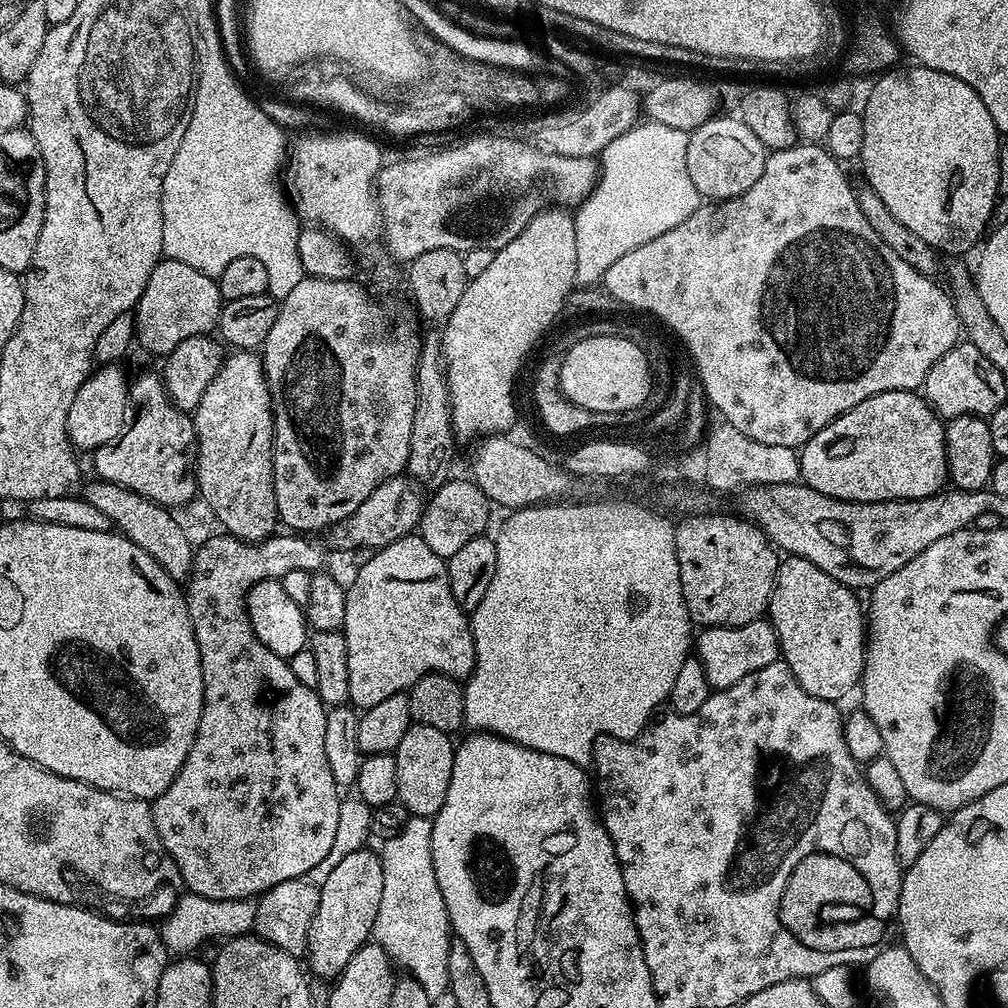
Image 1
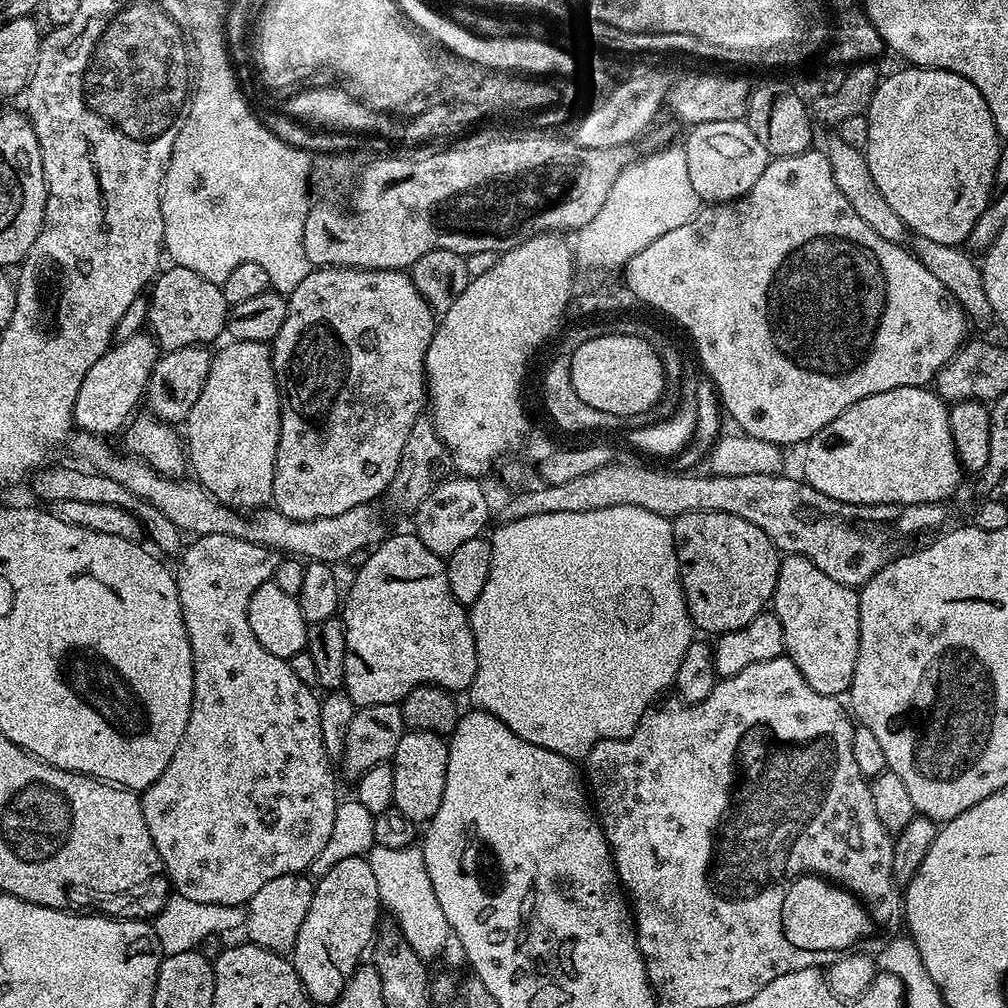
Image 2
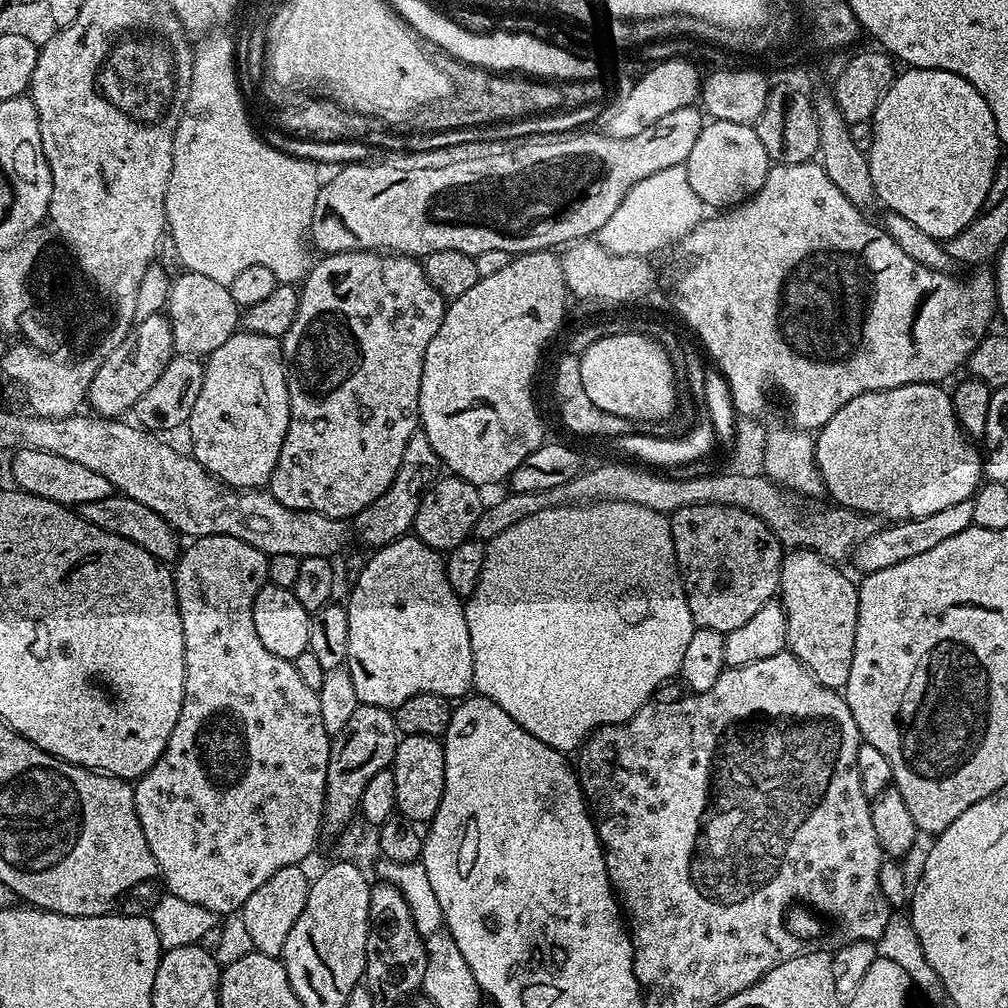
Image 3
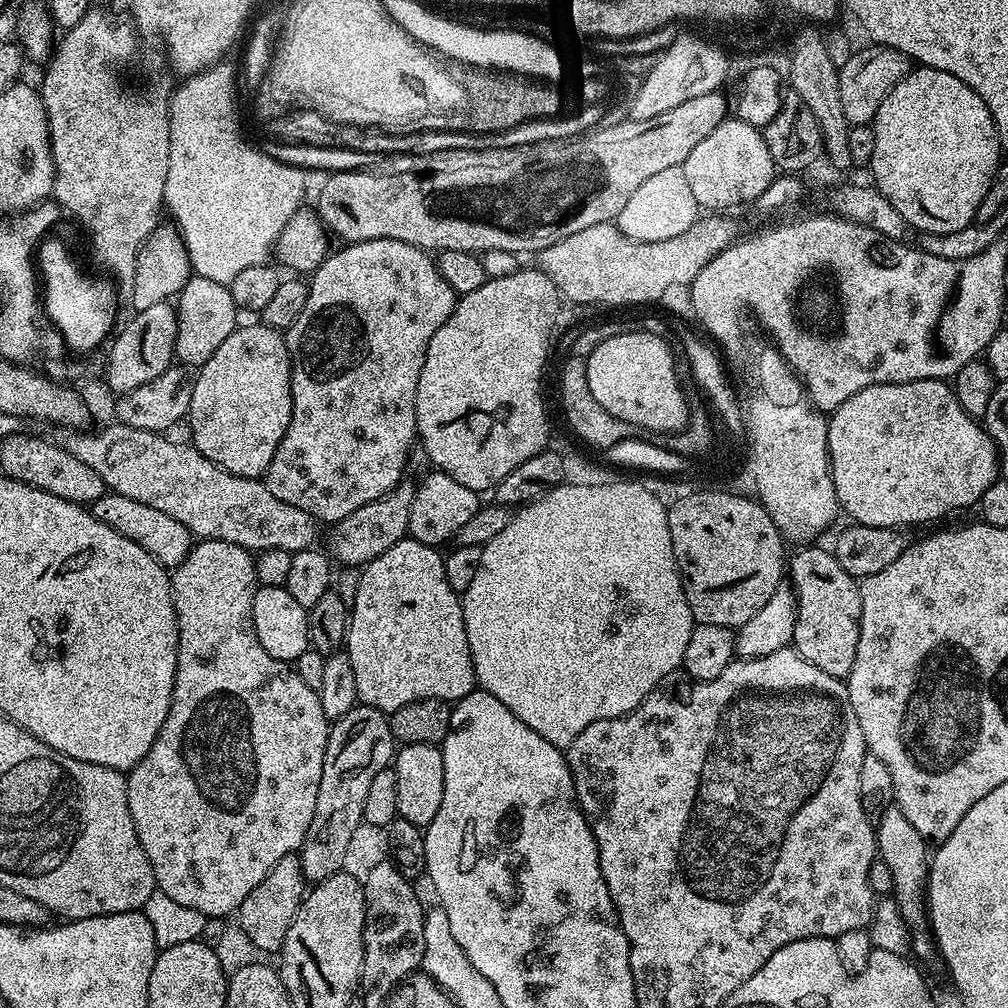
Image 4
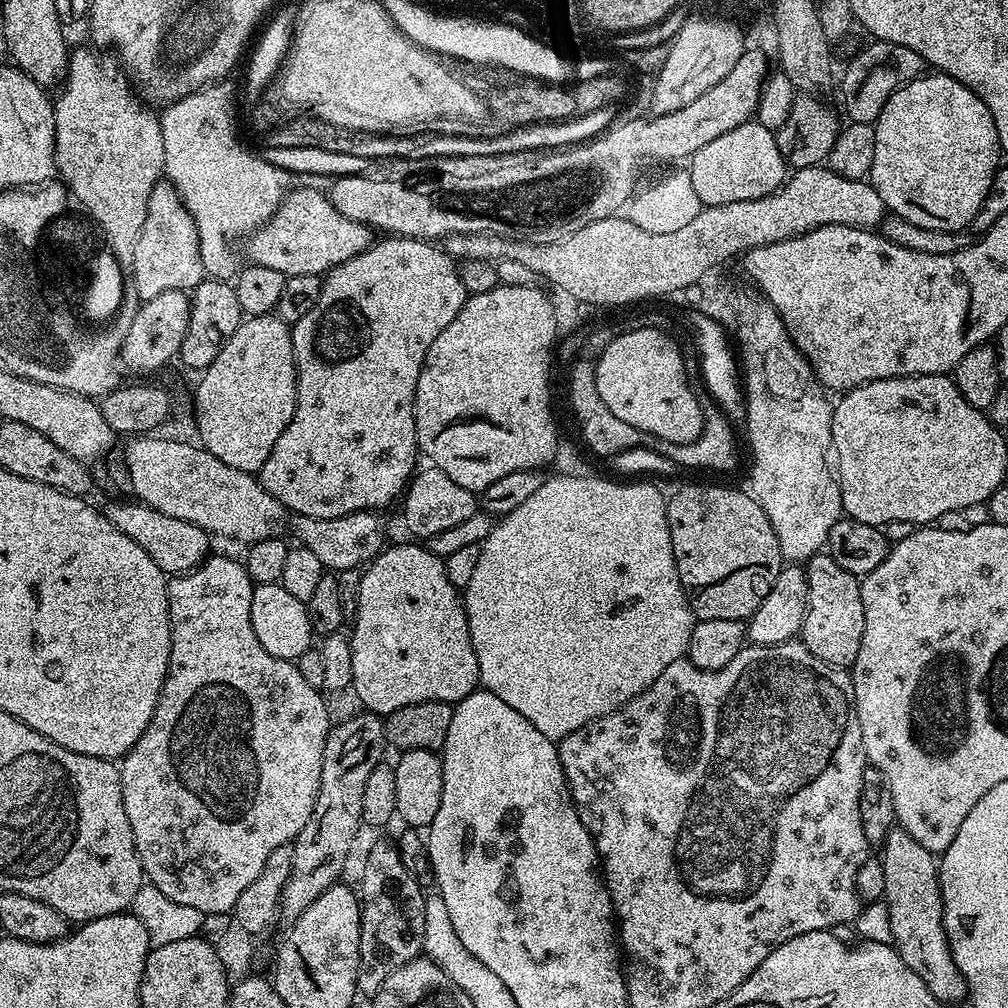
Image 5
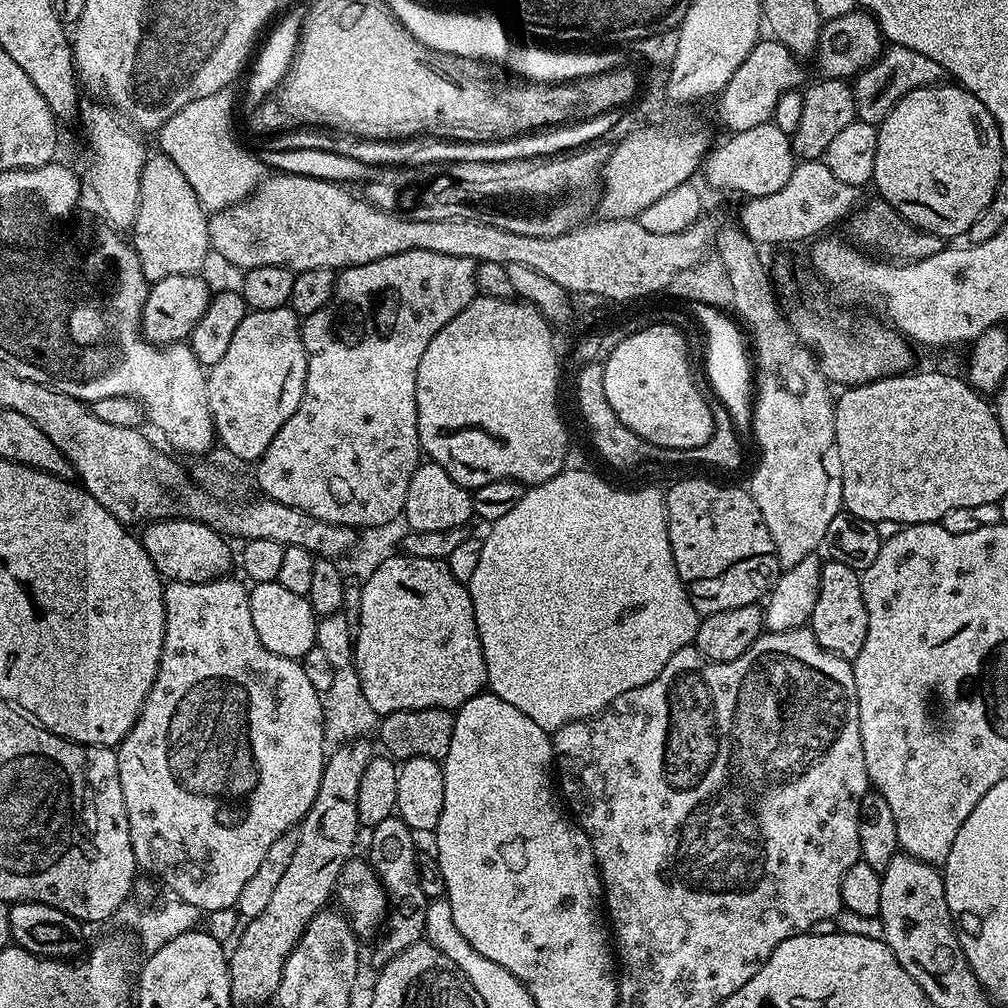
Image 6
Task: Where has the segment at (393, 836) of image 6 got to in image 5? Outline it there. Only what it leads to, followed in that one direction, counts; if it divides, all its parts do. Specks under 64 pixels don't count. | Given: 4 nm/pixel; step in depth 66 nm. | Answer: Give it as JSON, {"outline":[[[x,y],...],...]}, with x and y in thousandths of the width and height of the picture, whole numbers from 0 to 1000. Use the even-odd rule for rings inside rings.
{"outline":[[[373,837],[361,853],[361,862],[357,865],[357,949],[355,950],[354,981],[358,985],[372,986],[374,982],[403,954],[414,951],[420,945],[423,931],[423,885],[407,867],[398,842],[389,837]]]}

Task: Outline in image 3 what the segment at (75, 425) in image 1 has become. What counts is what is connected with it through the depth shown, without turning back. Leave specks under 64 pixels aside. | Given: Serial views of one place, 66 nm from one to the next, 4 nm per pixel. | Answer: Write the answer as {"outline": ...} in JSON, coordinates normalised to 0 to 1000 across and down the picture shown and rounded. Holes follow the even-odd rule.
{"outline":[[[156,312],[149,315],[141,315],[132,320],[131,325],[121,335],[118,343],[113,343],[109,351],[97,363],[93,375],[87,384],[86,400],[91,400],[90,408],[104,415],[119,415],[134,406],[137,395],[157,379],[157,371],[165,367],[171,358],[171,328],[166,313]]]}

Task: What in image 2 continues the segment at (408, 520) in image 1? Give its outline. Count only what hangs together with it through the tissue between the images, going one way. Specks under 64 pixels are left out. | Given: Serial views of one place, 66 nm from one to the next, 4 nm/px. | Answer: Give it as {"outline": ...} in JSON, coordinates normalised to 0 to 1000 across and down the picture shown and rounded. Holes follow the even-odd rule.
{"outline":[[[76,428],[69,437],[72,450],[84,456],[87,459],[84,461],[90,467],[100,468],[105,474],[113,474],[113,478],[121,478],[125,486],[157,502],[157,506],[161,506],[161,510],[165,510],[165,514],[169,514],[169,518],[173,518],[180,529],[190,528],[194,532],[228,530],[265,544],[273,544],[280,550],[289,550],[306,558],[317,556],[330,562],[336,561],[336,556],[345,556],[352,548],[360,549],[382,535],[381,516],[372,499],[351,502],[351,506],[311,516],[289,516],[270,502],[263,502],[250,511],[239,510],[235,505],[226,504],[213,496],[193,475],[163,472],[141,455],[122,447],[114,448],[107,439],[102,433],[90,433],[88,429],[81,428]]]}

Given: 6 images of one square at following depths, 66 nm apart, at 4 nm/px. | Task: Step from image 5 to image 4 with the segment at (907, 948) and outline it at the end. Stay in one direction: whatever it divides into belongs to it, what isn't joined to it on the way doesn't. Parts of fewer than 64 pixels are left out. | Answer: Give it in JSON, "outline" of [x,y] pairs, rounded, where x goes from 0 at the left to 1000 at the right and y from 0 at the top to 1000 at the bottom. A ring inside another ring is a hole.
{"outline":[[[888,800],[881,802],[868,814],[869,844],[872,852],[879,859],[883,859],[883,867],[887,867],[887,883],[890,899],[894,903],[895,911],[904,925],[904,943],[913,948],[926,947],[927,934],[921,915],[919,900],[919,882],[921,880],[921,859],[923,856],[923,841],[917,829],[907,823],[899,808]]]}

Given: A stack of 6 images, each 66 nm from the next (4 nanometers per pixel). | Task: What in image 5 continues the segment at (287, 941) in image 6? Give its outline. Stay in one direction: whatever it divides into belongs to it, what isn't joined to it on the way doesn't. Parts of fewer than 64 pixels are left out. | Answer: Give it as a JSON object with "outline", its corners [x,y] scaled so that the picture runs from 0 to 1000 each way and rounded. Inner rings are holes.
{"outline":[[[364,704],[358,705],[358,710],[351,710],[347,714],[341,715],[333,722],[330,721],[323,732],[323,740],[319,748],[319,772],[317,773],[317,783],[315,792],[312,796],[312,808],[308,808],[308,813],[304,814],[304,819],[294,828],[290,837],[292,843],[292,863],[288,863],[288,871],[284,871],[284,879],[280,883],[278,892],[278,904],[286,911],[293,911],[319,887],[327,878],[334,876],[341,865],[341,860],[345,857],[345,848],[349,845],[349,840],[353,837],[353,828],[361,817],[359,812],[359,787],[363,784],[363,776],[367,773],[367,767],[374,762],[382,753],[381,742],[381,715],[372,706]]]}

